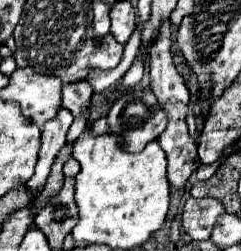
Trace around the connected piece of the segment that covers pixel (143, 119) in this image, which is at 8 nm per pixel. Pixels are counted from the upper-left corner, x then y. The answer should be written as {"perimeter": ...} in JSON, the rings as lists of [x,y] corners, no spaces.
{"perimeter":[[[150,89],[134,91],[134,93],[122,93],[122,97],[118,97],[114,101],[114,105],[110,107],[106,121],[108,121],[110,133],[120,139],[120,147],[124,151],[130,151],[130,153],[140,153],[146,143],[158,139],[158,135],[164,131],[164,127],[168,123],[160,103],[156,101],[156,97]]]}

